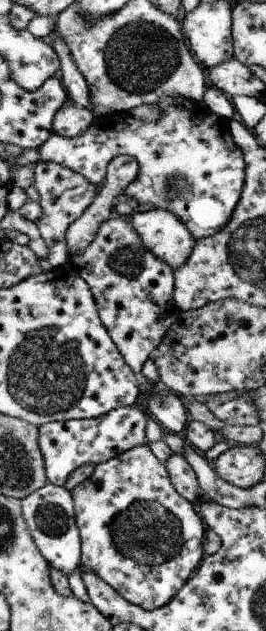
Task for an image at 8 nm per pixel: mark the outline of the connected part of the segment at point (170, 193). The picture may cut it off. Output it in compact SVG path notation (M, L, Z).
M194 104L194 116L190 110L166 110L166 116L160 121L146 123L134 119L128 114L116 114L96 117L89 130L77 138L51 135L38 149L40 161L55 163L86 178L88 183L98 185L104 181L108 164L119 155L133 157L140 166L140 173L124 192L141 204L152 204L154 209L169 211L189 229L192 237L198 241L203 237L217 234L231 218L236 204L240 201L245 184L245 161L236 142L230 135L230 121L224 122L224 144L222 144L222 122L218 116L208 116L206 110Z

